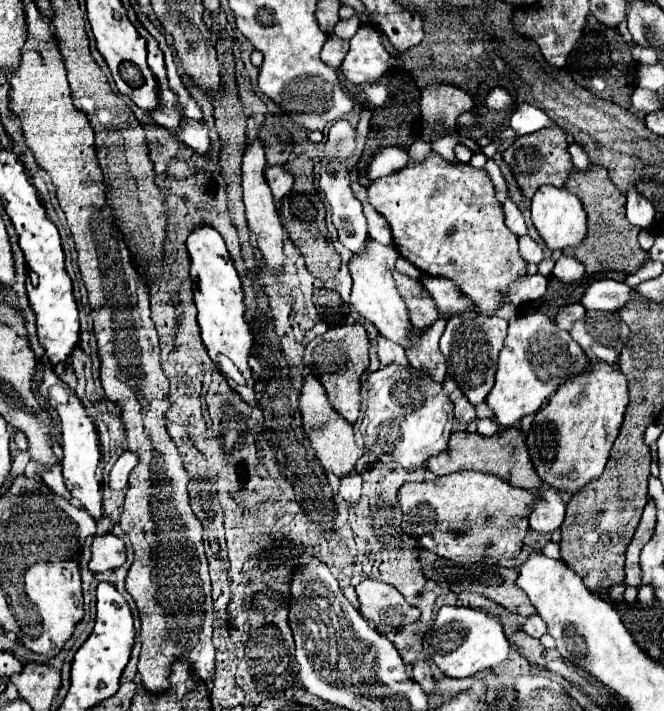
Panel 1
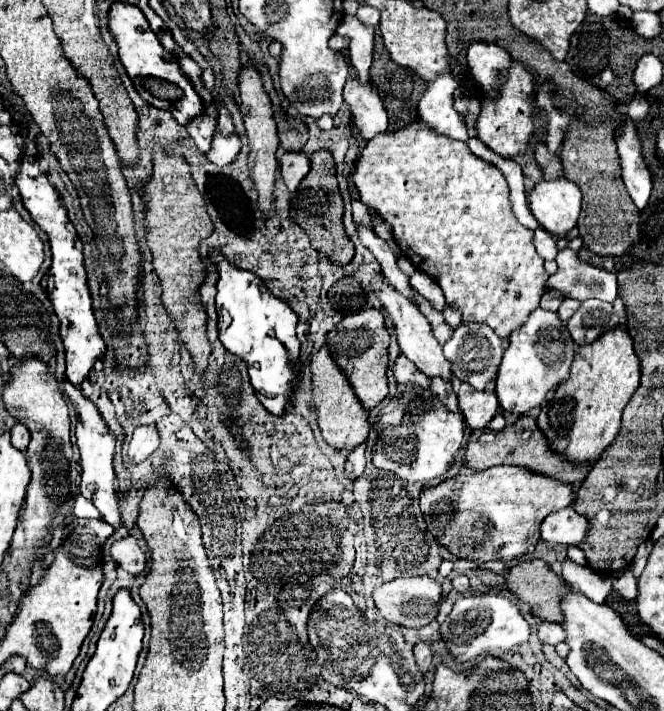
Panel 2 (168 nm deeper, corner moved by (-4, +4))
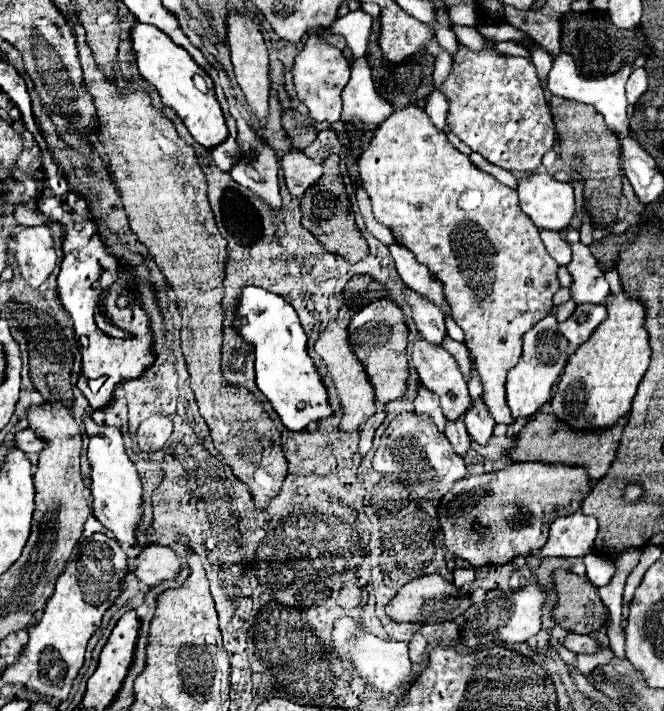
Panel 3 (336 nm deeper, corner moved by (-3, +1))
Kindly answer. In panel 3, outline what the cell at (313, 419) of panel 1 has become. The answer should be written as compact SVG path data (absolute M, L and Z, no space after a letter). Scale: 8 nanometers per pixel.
M348 318L344 322L336 322L336 320L330 322L326 326L326 330L320 334L320 338L316 340L314 350L318 352L318 356L326 364L328 374L330 374L334 386L336 386L342 410L344 410L342 420L340 420L340 430L346 432L346 434L350 434L350 432L358 432L368 422L368 418L374 416L374 412L376 412L376 400L374 400L374 392L372 392L372 386L368 382L368 376L366 376L364 368L360 368L358 358L352 356L352 350L348 346L346 326L348 326Z

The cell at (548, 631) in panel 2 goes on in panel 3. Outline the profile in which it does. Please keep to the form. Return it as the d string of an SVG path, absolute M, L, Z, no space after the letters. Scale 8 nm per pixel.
M566 634L564 638L564 648L576 654L592 654L596 652L596 640L592 636L582 636L582 634Z

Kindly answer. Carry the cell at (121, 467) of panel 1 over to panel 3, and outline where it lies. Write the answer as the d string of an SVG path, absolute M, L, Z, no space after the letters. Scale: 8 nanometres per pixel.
M150 416L140 424L136 432L138 450L144 454L158 452L164 448L170 434L172 434L172 420L168 416Z

